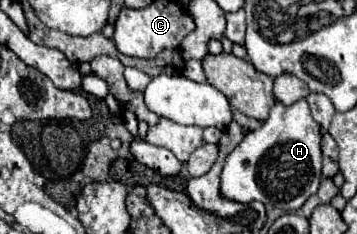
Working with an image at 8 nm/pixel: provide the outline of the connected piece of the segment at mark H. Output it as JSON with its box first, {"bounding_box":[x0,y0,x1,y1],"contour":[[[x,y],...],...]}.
{"bounding_box":[220,99,320,211],"contour":[[[304,99],[288,107],[276,103],[262,127],[246,133],[226,157],[220,173],[220,197],[236,203],[262,201],[282,211],[296,211],[318,191],[320,171],[320,125],[312,119],[308,103]]]}

